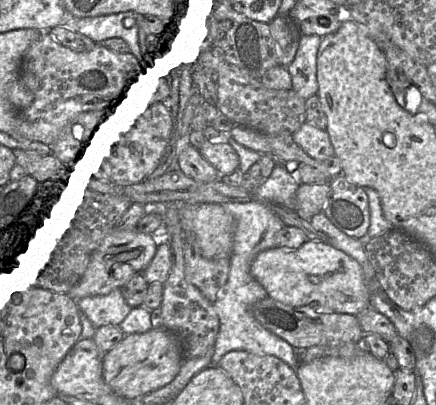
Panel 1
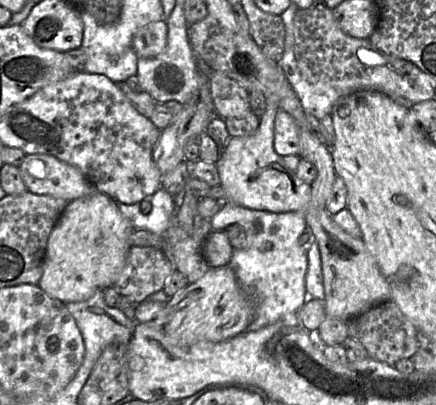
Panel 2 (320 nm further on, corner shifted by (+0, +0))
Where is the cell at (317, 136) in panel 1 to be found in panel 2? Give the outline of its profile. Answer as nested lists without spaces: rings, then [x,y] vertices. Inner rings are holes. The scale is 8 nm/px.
[[[279,109],[274,121],[274,148],[280,156],[301,155],[301,139],[294,118]]]

